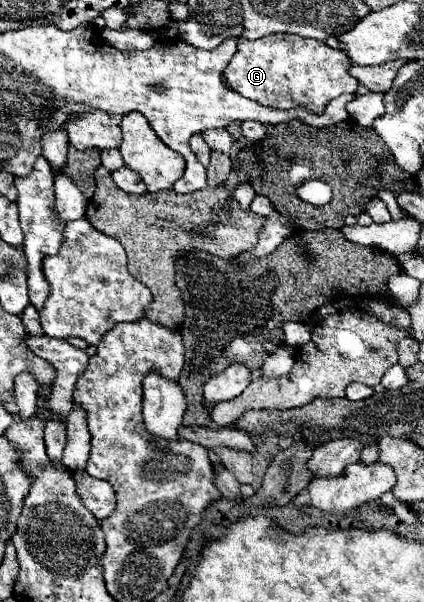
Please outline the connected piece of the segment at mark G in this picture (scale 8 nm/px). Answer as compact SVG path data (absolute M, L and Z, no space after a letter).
M271 34L257 40L239 38L237 52L225 68L225 78L235 92L265 106L283 110L305 106L311 112L323 112L325 104L333 98L357 90L359 82L349 76L349 66L345 52L331 48L321 40L309 40L295 34Z

